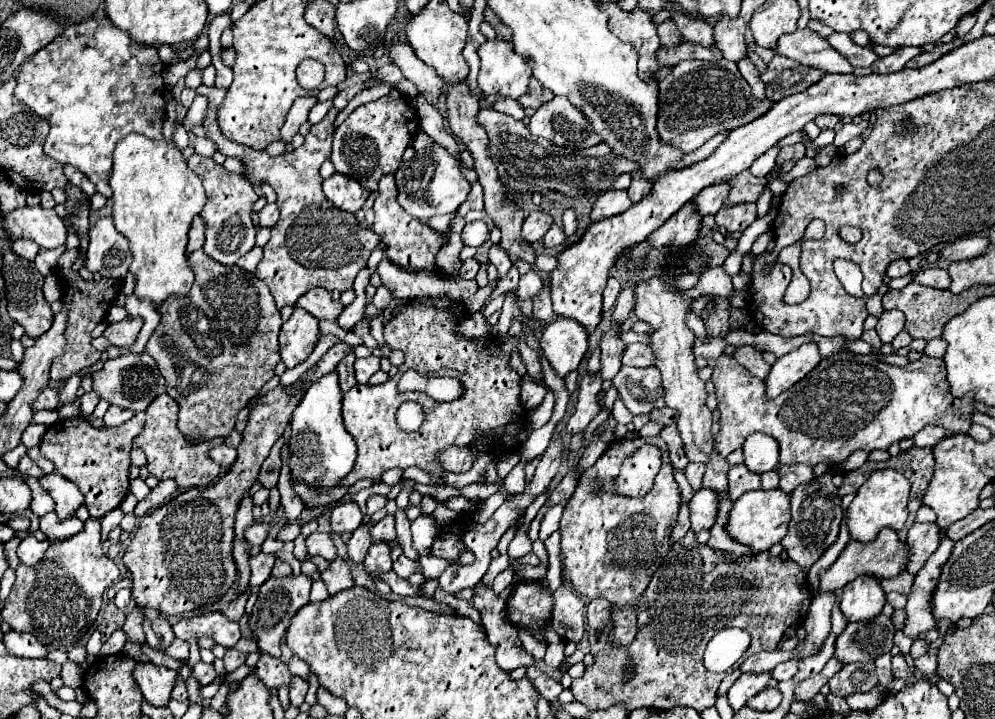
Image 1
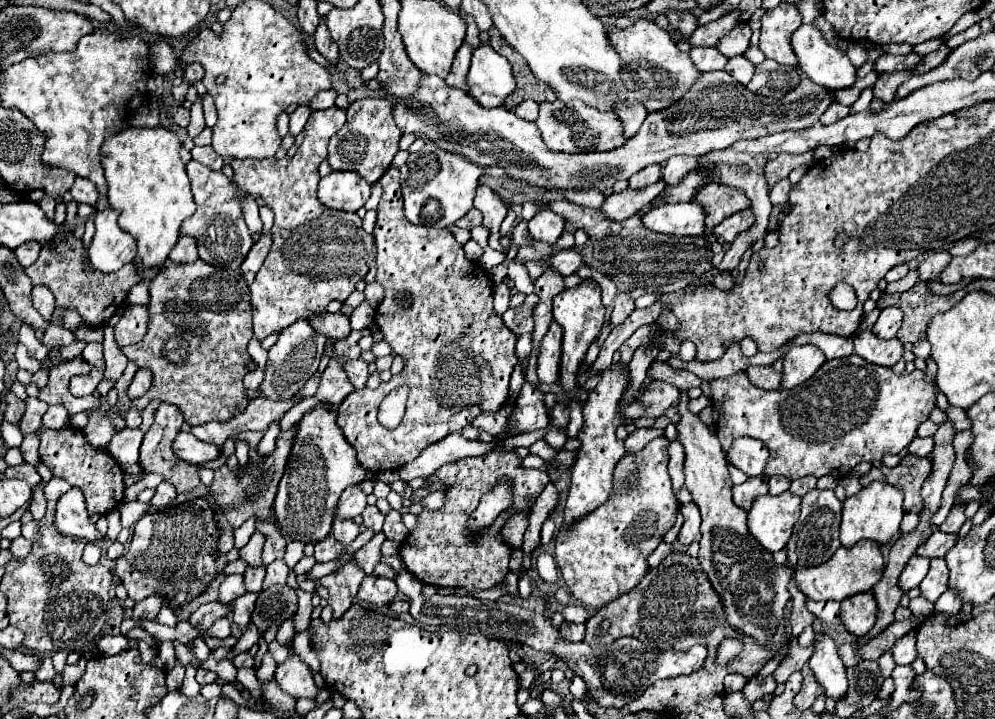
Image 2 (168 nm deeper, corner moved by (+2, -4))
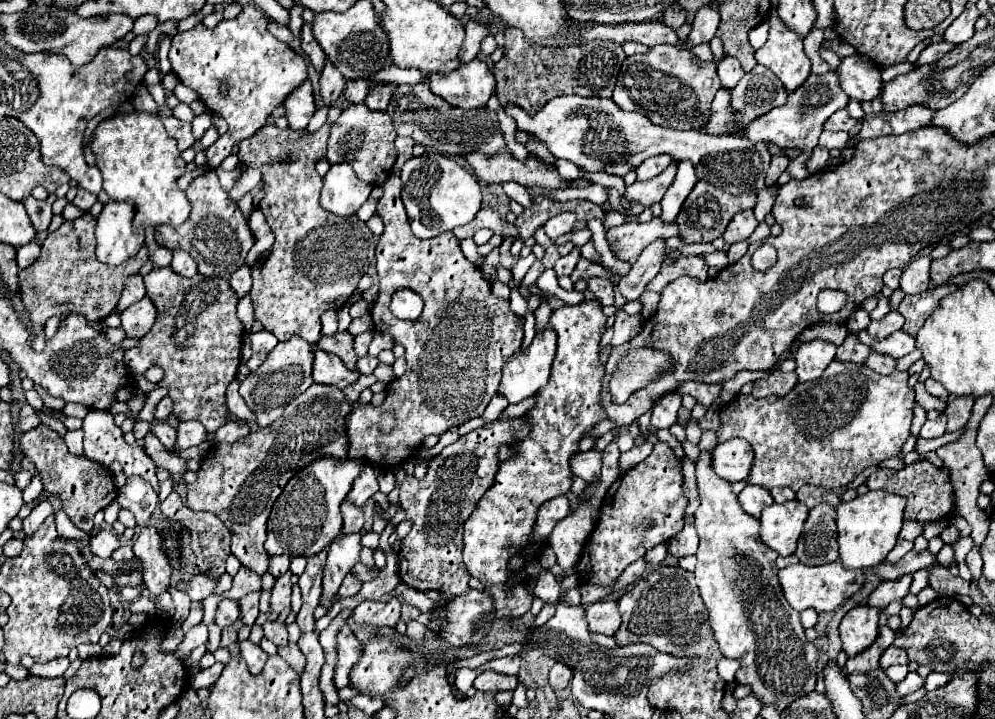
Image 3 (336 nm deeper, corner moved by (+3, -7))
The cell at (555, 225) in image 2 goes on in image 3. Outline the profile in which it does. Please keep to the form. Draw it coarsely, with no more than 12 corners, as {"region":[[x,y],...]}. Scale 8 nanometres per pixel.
{"region":[[558,213],[544,225],[550,239],[572,231],[576,215]]}

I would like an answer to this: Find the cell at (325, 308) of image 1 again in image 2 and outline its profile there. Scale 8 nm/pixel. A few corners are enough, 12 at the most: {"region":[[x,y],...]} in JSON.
{"region":[[343,312],[309,316],[315,332],[341,340],[351,332]]}

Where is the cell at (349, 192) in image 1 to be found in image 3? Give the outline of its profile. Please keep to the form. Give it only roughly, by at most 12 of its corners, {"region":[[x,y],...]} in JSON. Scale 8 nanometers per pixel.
{"region":[[348,163],[324,177],[320,203],[336,215],[354,215],[372,187]]}

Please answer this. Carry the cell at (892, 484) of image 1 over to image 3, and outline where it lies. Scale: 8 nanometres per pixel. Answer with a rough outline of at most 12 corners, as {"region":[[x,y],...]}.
{"region":[[868,491],[836,509],[840,563],[868,569],[898,541],[906,499]]}

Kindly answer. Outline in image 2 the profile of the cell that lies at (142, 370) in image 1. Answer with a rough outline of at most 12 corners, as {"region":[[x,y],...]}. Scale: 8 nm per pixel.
{"region":[[139,368],[127,386],[129,400],[137,400],[153,386],[153,374]]}

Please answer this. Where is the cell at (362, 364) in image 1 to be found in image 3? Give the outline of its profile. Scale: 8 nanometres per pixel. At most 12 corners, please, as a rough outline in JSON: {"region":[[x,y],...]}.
{"region":[[314,351],[314,383],[346,389],[360,377],[340,357]]}

